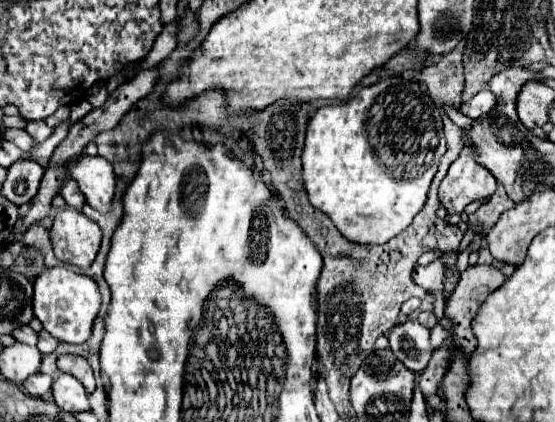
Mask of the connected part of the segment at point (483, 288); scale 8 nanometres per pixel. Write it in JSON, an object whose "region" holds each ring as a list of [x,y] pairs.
{"region":[[[469,266],[465,272],[461,272],[461,278],[447,300],[445,314],[453,316],[453,336],[465,350],[473,352],[477,348],[477,338],[473,334],[471,322],[475,320],[481,304],[487,300],[489,294],[493,294],[499,286],[503,286],[505,276],[495,266]]]}

